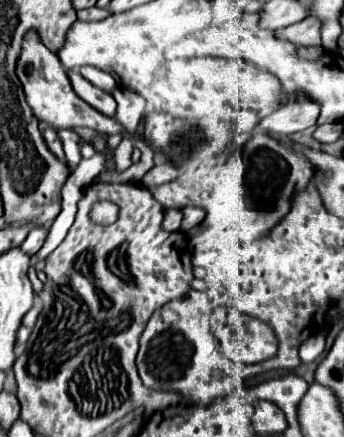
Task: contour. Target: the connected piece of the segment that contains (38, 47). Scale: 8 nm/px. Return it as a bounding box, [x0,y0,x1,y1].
[17,31,141,141]

